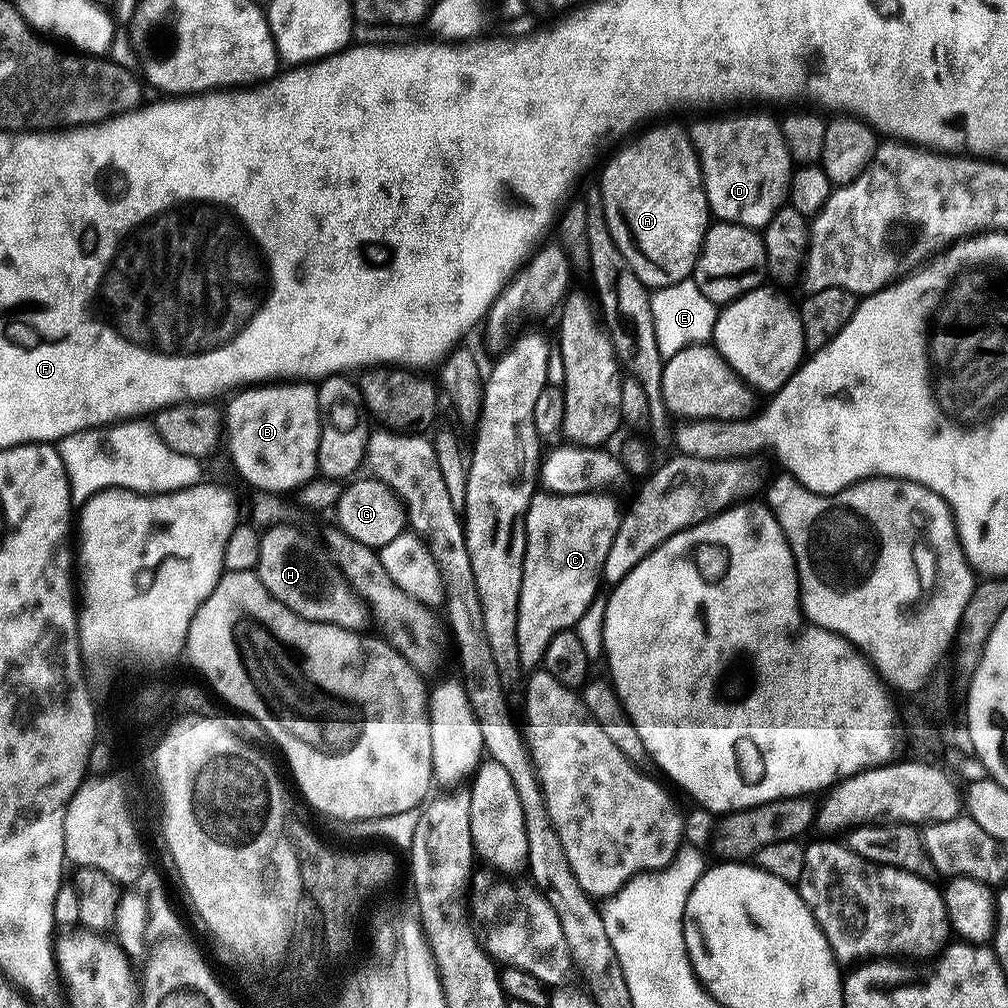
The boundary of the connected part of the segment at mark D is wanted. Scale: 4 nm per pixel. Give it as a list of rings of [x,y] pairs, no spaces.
[[[736,116],[733,120],[704,120],[690,131],[692,147],[700,160],[704,175],[704,193],[711,215],[717,221],[742,224],[753,230],[763,229],[770,218],[782,207],[788,195],[788,181],[792,178],[794,161],[788,154],[780,124],[768,116]]]

